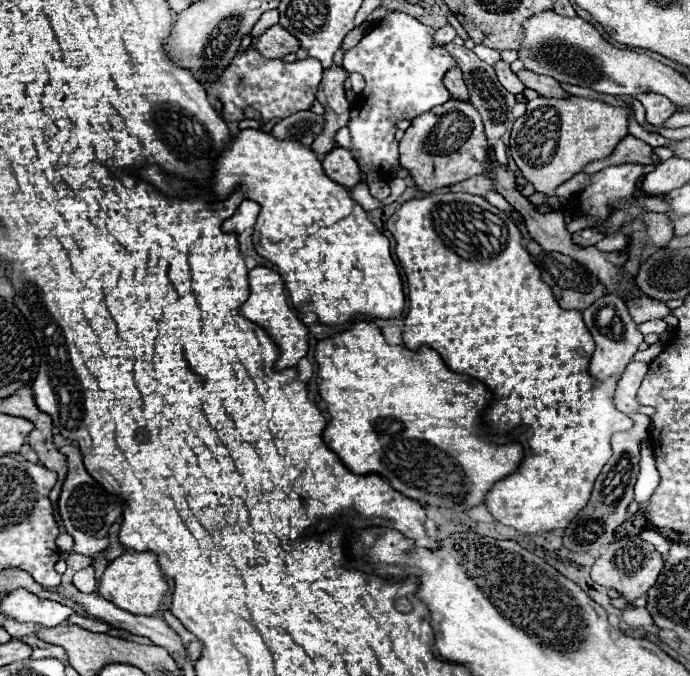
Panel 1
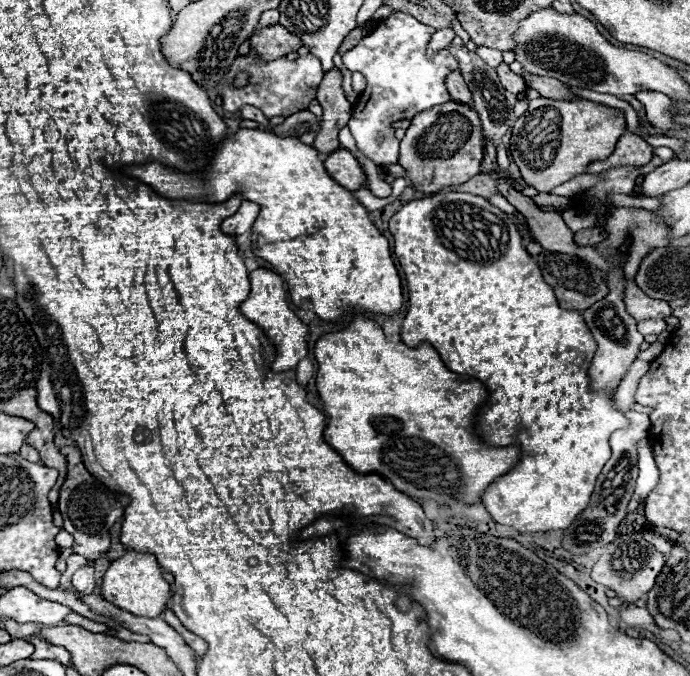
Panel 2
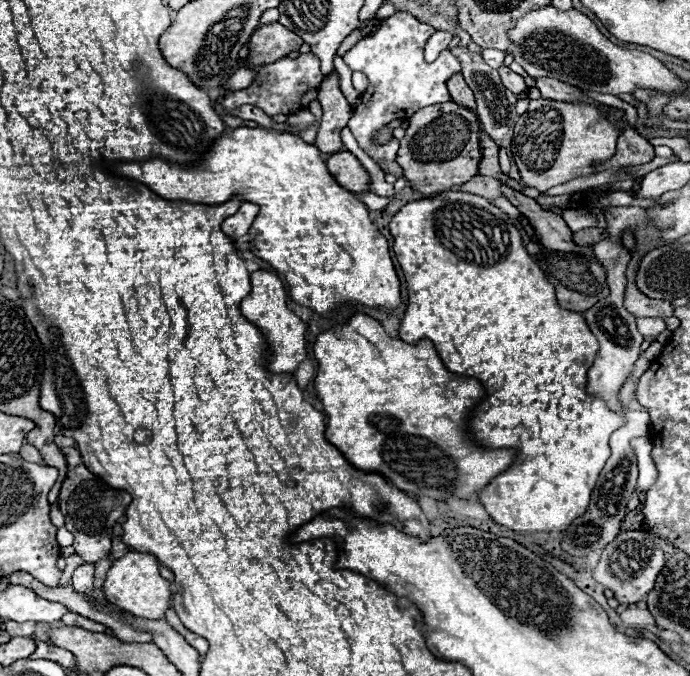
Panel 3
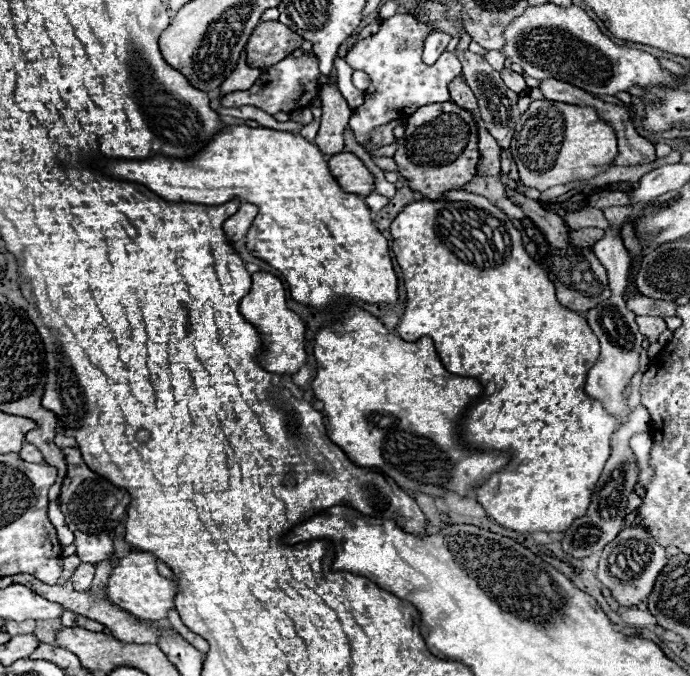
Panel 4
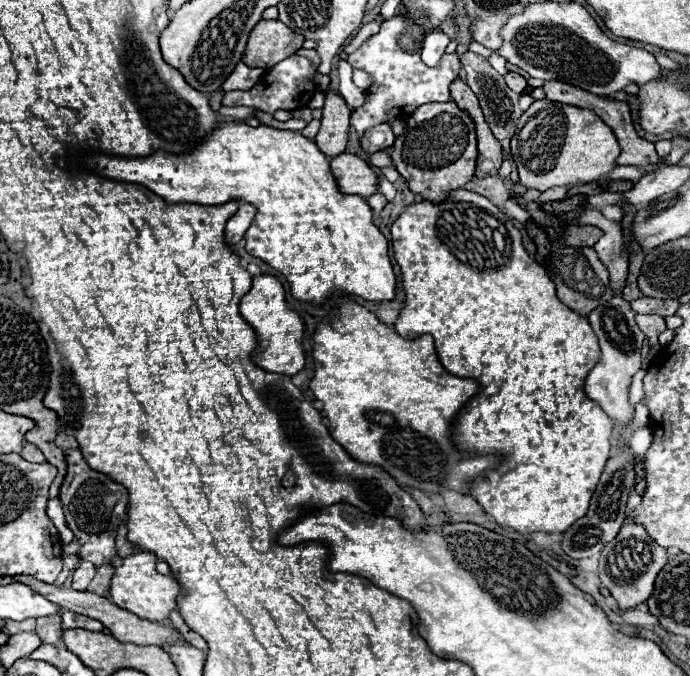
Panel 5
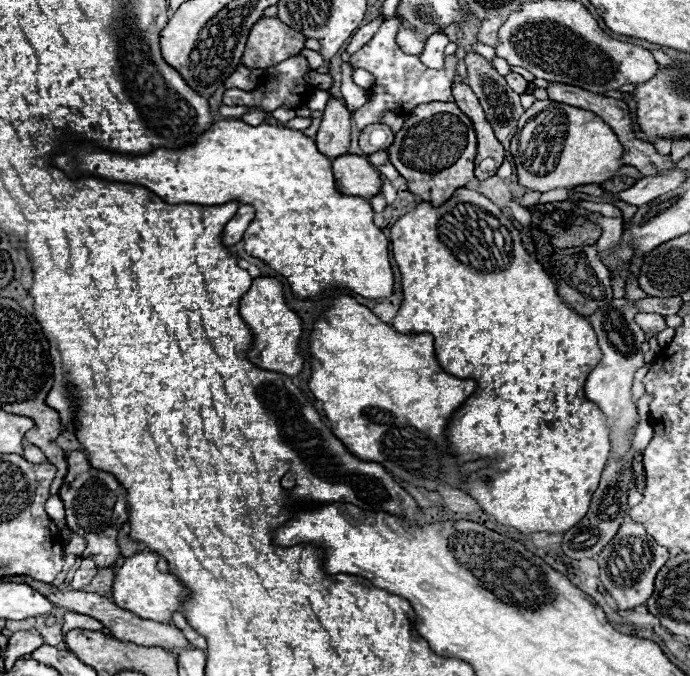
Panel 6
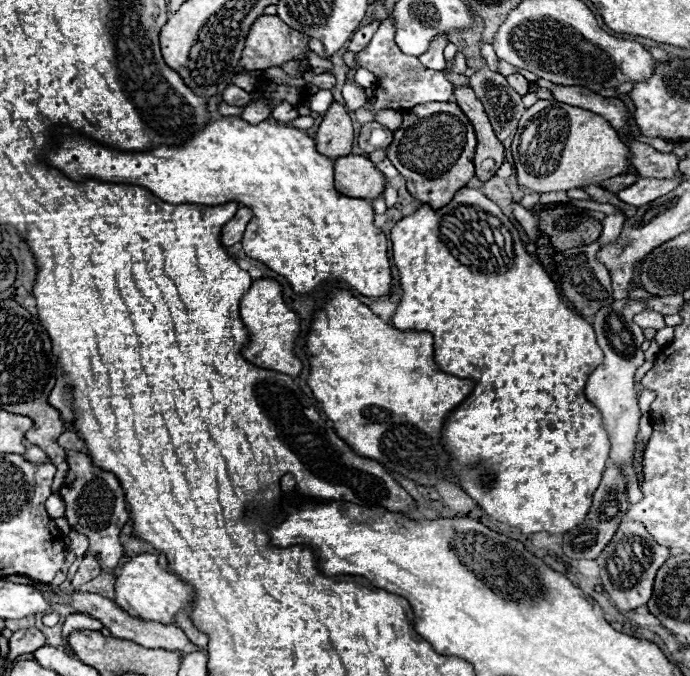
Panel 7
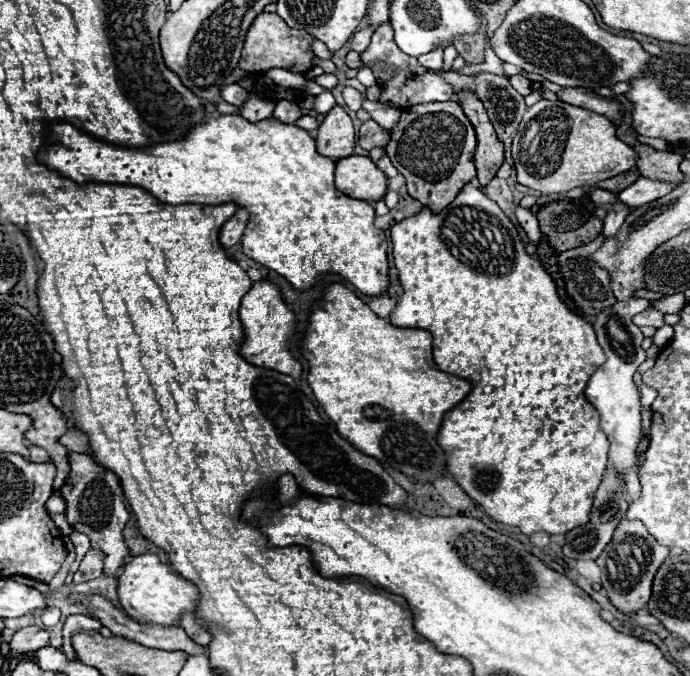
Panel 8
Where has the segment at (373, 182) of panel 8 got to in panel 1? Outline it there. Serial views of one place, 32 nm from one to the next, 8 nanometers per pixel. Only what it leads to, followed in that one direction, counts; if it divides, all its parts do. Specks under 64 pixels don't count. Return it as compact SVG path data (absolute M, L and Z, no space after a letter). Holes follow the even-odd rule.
M334 148L332 152L328 152L326 158L322 160L322 166L324 166L324 172L334 182L344 184L348 190L352 190L364 180L358 162L354 160L352 152L346 148Z

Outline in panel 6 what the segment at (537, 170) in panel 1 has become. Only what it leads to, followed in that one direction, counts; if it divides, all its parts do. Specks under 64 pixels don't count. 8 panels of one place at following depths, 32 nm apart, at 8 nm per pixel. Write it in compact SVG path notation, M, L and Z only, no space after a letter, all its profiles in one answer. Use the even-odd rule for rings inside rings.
M538 100L522 114L522 124L518 128L518 134L512 138L510 152L518 170L518 182L536 192L548 192L556 188L570 190L586 184L600 184L612 178L624 166L624 146L620 144L614 130L608 124L604 124L600 116L592 114L590 110L582 110L554 100Z

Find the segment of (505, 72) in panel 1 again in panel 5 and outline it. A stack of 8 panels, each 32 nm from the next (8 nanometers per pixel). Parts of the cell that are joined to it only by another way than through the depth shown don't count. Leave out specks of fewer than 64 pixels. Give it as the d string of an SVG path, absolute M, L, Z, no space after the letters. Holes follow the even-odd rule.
M508 72L508 74L504 76L504 80L506 80L506 84L508 84L514 92L518 92L518 94L522 94L522 92L528 88L528 82L526 82L520 74L516 74L516 72Z

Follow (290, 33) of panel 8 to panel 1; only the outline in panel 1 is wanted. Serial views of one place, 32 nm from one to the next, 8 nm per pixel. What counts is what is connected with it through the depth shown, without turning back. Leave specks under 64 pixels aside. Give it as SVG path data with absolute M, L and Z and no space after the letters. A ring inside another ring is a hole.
M280 24L264 30L258 38L252 38L252 48L256 48L264 58L284 58L300 48L300 40L292 38Z

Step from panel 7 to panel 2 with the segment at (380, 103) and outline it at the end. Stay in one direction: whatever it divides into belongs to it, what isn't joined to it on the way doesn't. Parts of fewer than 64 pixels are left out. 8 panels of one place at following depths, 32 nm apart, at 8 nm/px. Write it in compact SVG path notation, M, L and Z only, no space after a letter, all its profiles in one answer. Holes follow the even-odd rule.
M394 12L392 16L380 20L374 32L364 36L342 56L348 70L362 72L368 80L366 90L354 104L348 128L360 152L380 166L398 162L398 140L394 138L392 122L412 120L418 112L450 100L444 80L460 66L448 50L440 50L434 60L426 58L426 46L434 32L434 28L418 22L414 16Z

